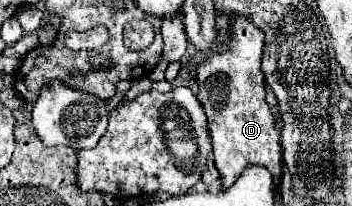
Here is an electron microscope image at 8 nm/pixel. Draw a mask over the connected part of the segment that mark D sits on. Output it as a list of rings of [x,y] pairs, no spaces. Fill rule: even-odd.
[[[238,16],[228,24],[226,42],[198,64],[198,100],[208,118],[214,162],[226,186],[250,164],[266,166],[274,178],[282,178],[282,148],[274,130],[276,120],[266,102],[266,82],[260,68],[262,52],[264,32],[244,16]]]

